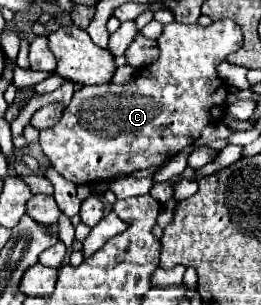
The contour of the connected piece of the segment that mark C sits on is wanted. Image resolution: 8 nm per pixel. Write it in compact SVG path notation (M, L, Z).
M233 20L212 22L202 28L200 24L178 24L170 22L164 26L160 38L156 40L160 48L160 58L142 68L140 76L128 84L104 84L104 86L84 86L74 92L72 102L64 108L60 122L54 128L40 132L40 146L56 172L74 184L92 184L102 180L114 180L120 176L130 176L136 170L158 166L164 160L176 156L184 146L190 146L200 136L202 128L208 124L218 124L226 108L226 82L218 78L216 66L234 50L242 46L242 32Z

